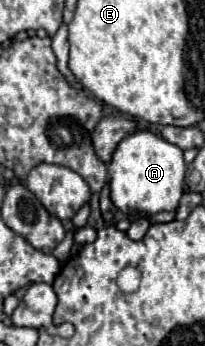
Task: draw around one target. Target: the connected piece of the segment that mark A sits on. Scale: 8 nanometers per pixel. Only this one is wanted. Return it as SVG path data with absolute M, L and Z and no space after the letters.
M138 131L124 137L112 155L108 171L110 199L122 213L140 211L144 215L154 215L160 211L176 211L184 193L186 163L182 149L150 131Z

